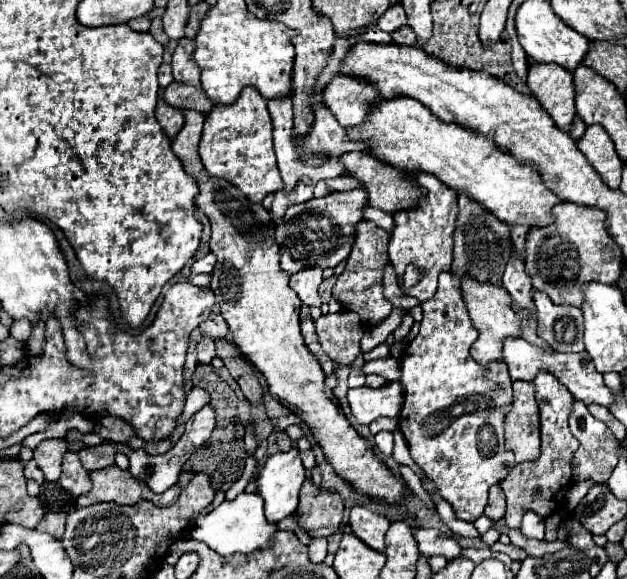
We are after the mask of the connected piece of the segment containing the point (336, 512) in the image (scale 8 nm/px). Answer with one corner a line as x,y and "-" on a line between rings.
310,478
302,484
300,504
296,510
298,524
312,538
328,538
338,532
342,524
344,502
342,498
322,486
314,486

